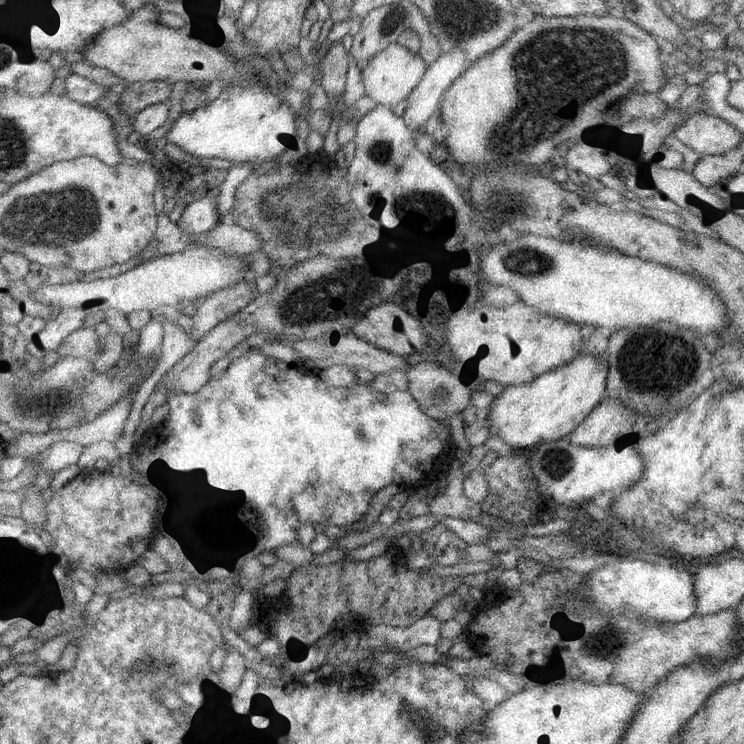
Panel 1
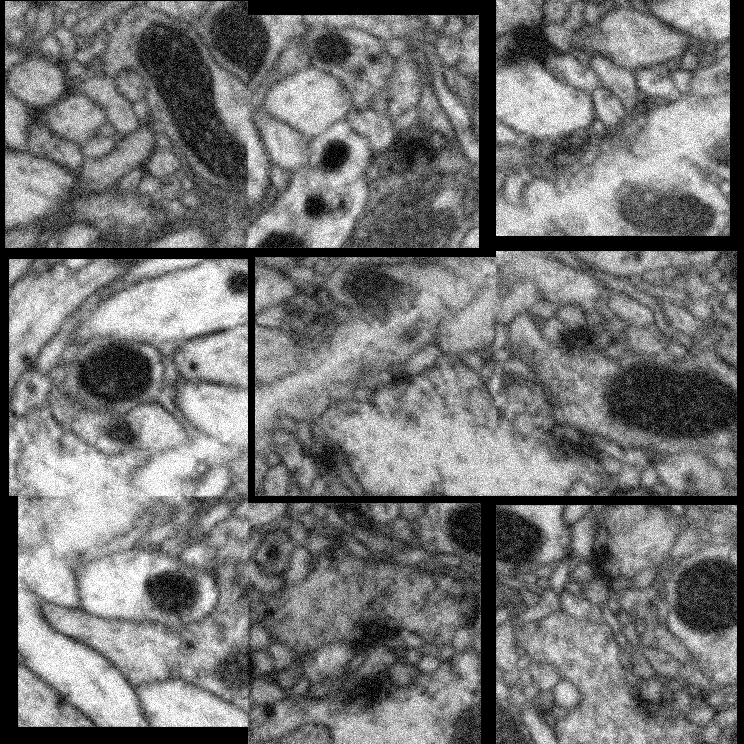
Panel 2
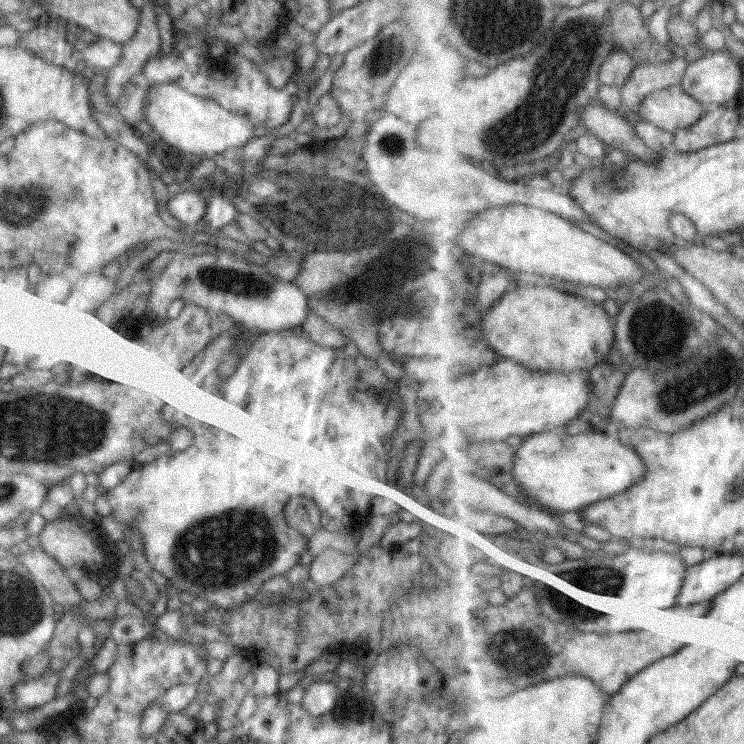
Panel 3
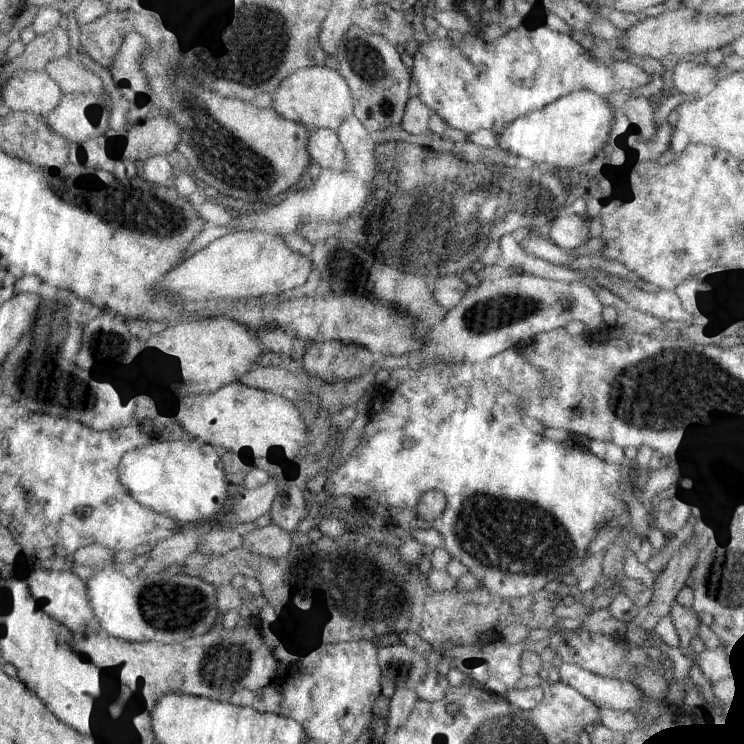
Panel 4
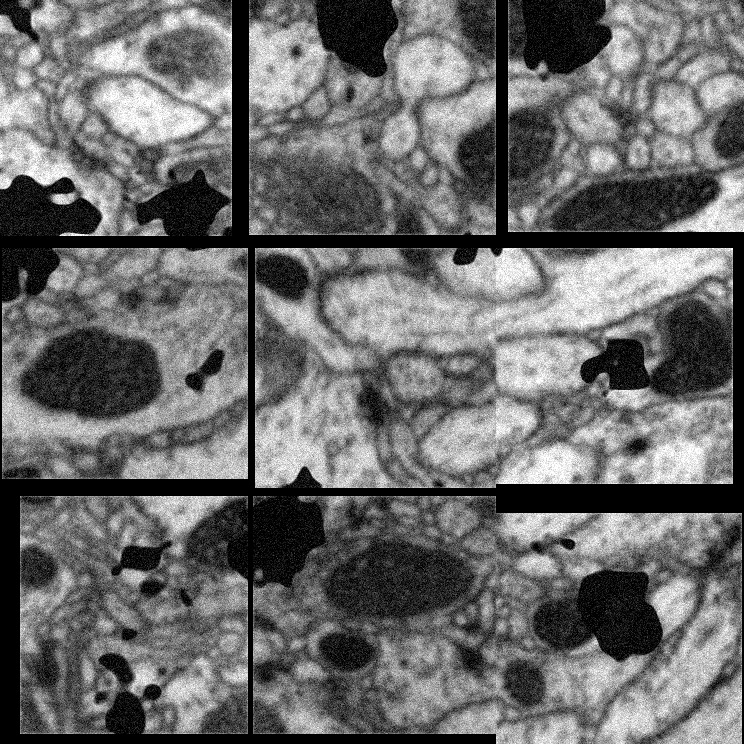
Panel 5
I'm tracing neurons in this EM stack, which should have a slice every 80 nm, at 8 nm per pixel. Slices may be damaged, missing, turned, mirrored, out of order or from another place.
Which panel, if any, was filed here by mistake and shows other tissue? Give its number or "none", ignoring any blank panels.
none

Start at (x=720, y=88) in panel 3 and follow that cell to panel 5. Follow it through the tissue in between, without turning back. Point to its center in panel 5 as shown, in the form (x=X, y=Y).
(x=722, y=91)

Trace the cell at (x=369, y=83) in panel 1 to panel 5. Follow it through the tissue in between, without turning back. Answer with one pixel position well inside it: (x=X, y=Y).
(x=424, y=67)

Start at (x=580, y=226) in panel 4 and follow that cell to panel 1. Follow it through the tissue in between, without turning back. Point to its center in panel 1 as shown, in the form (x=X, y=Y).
(x=198, y=217)

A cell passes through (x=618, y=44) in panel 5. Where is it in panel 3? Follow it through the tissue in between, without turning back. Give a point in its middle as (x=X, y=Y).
(x=618, y=65)

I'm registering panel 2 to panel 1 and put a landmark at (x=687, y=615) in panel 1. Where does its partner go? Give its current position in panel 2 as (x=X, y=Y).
(x=76, y=602)

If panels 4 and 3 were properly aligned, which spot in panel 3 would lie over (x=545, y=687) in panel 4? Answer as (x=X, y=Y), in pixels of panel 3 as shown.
(x=203, y=709)

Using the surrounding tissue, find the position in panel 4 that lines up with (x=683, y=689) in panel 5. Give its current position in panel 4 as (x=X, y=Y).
(x=61, y=688)

